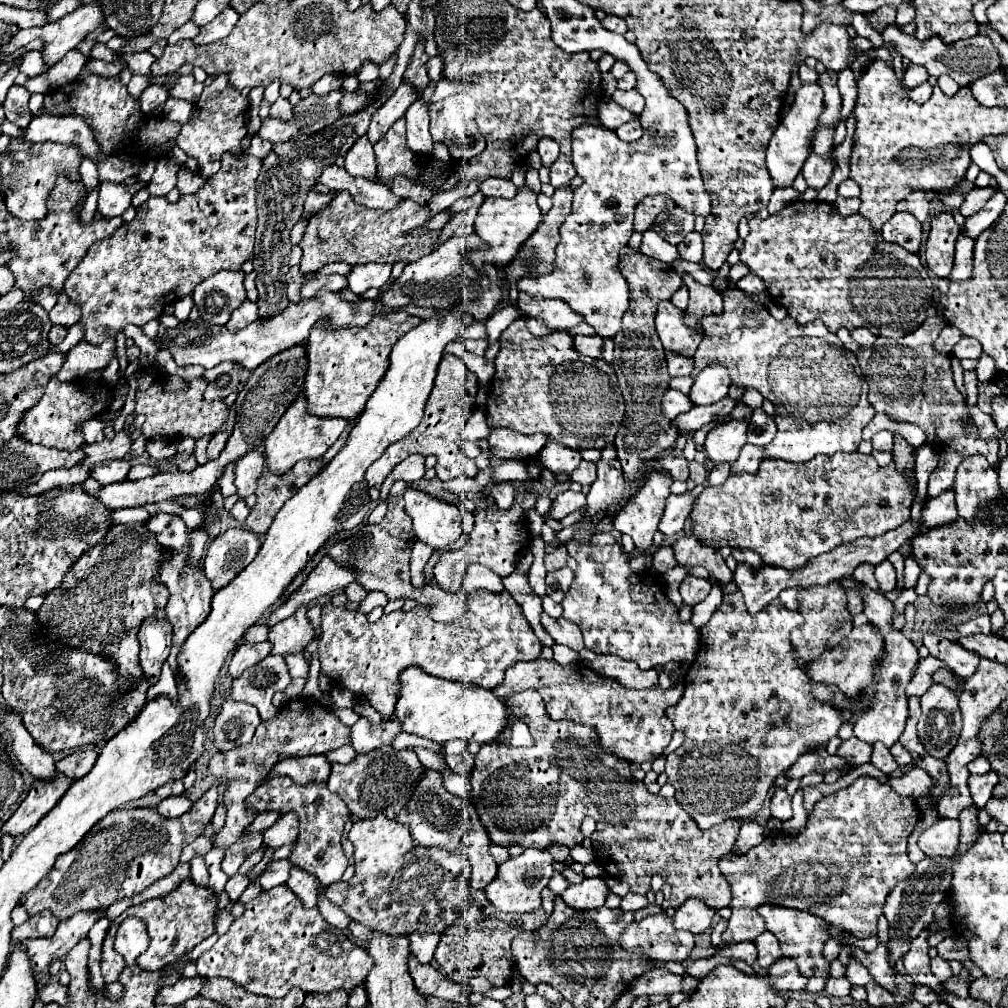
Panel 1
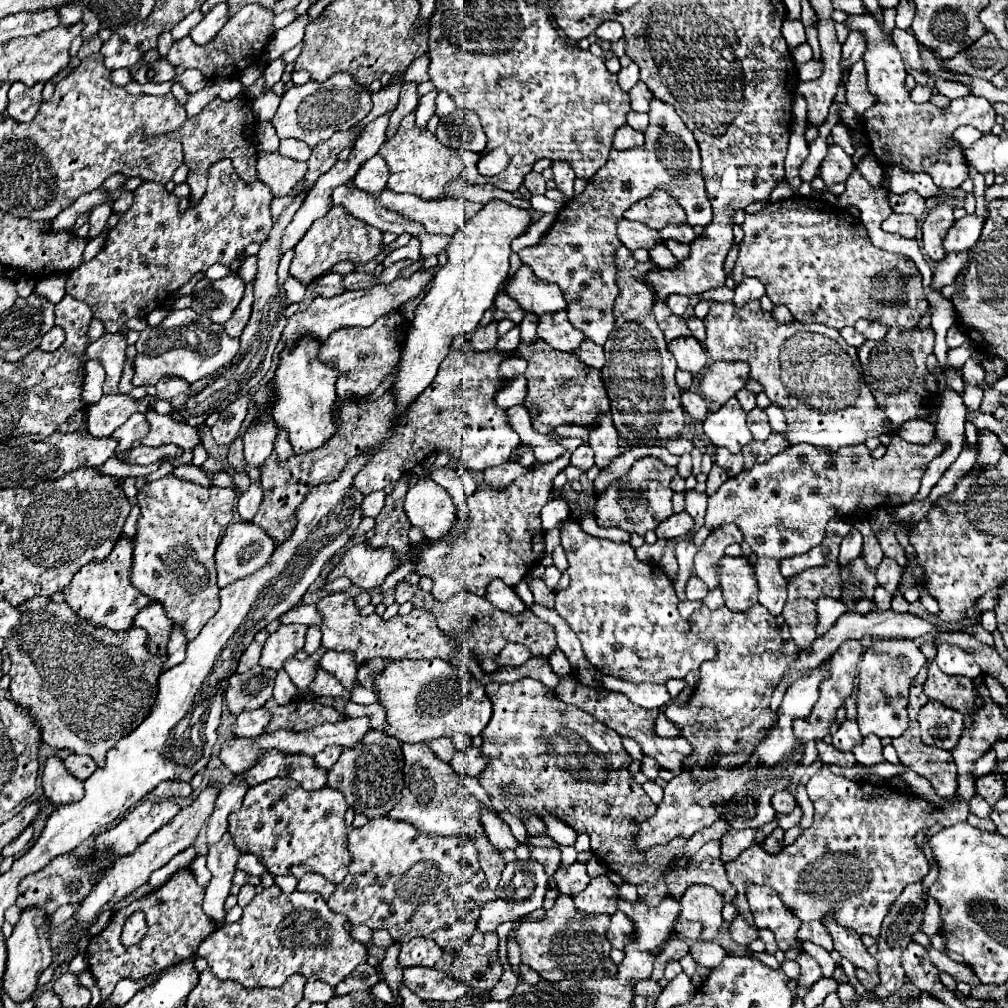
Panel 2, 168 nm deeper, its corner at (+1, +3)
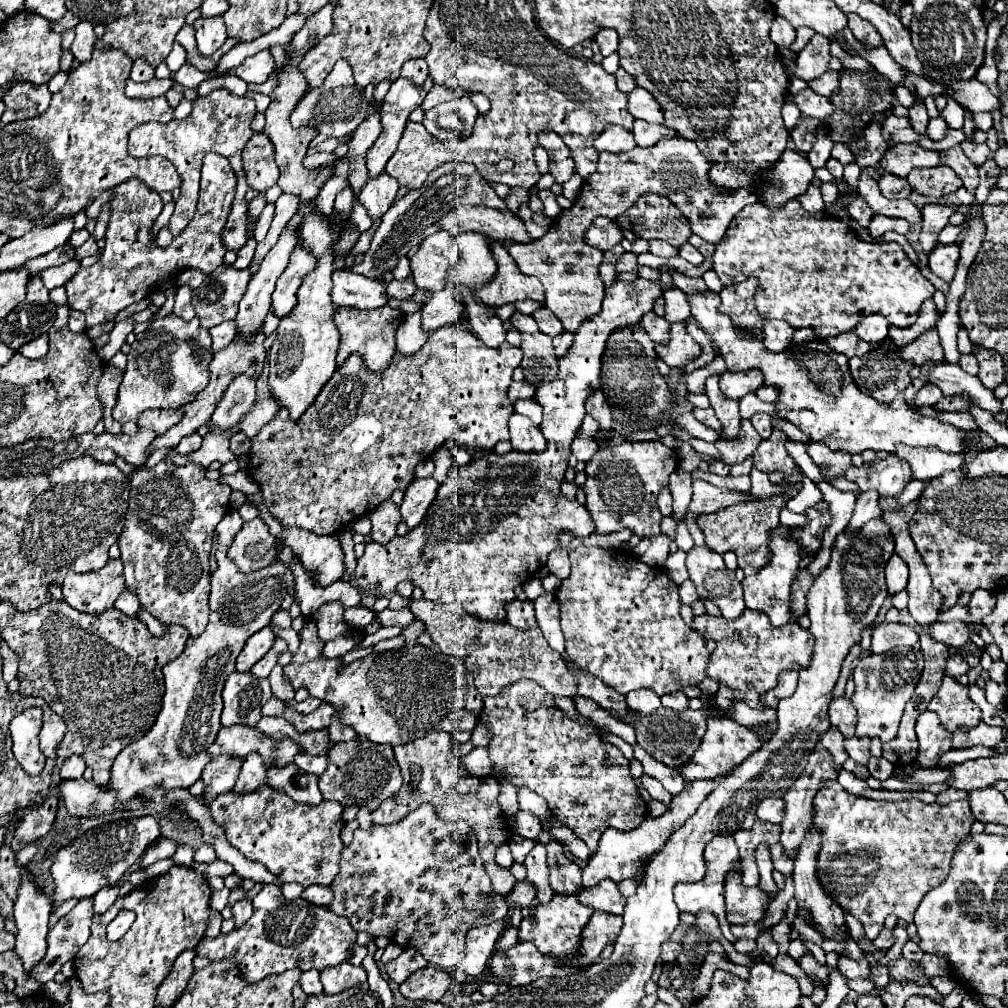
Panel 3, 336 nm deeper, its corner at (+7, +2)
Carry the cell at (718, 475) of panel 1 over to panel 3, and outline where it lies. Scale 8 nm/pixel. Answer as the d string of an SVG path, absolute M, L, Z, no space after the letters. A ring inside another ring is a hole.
M742 420L742 428L738 438L718 438L716 446L724 458L724 464L734 466L752 456L760 444L760 434L754 430L750 420Z

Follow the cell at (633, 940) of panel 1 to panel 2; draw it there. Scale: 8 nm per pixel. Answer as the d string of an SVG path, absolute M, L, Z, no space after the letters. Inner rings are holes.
M618 911L618 913L612 915L612 923L608 927L608 935L606 937L610 939L612 947L624 949L626 941L632 941L632 929L634 929L632 921L628 921L628 917L624 917L622 911Z

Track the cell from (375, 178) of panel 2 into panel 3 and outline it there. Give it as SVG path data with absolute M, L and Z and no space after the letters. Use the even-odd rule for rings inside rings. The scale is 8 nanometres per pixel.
M380 174L378 178L368 178L364 190L360 192L360 202L366 206L368 216L378 222L382 214L392 206L396 192L398 192L398 182L390 178L388 174Z

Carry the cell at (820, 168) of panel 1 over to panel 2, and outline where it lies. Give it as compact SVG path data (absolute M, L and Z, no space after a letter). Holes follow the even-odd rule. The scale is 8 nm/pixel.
M828 145L828 155L824 157L820 165L820 177L824 185L836 185L848 179L852 173L852 157L844 153L842 147L838 145Z

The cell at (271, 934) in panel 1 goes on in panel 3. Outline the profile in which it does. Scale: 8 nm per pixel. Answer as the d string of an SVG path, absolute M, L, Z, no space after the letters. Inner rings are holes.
M264 884L264 888L254 896L254 916L230 934L220 934L214 940L202 938L196 946L196 954L210 960L234 956L242 978L246 982L258 982L270 974L280 974L290 968L324 970L326 966L338 966L350 958L354 942L356 932L346 918L302 898L286 900L276 884Z

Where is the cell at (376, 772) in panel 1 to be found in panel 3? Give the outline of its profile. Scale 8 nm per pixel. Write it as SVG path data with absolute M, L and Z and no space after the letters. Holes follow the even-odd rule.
M358 736L350 742L338 742L328 750L328 768L318 778L318 786L324 800L376 810L386 798L400 790L402 774L394 758L394 750L388 744L374 744L364 736Z

